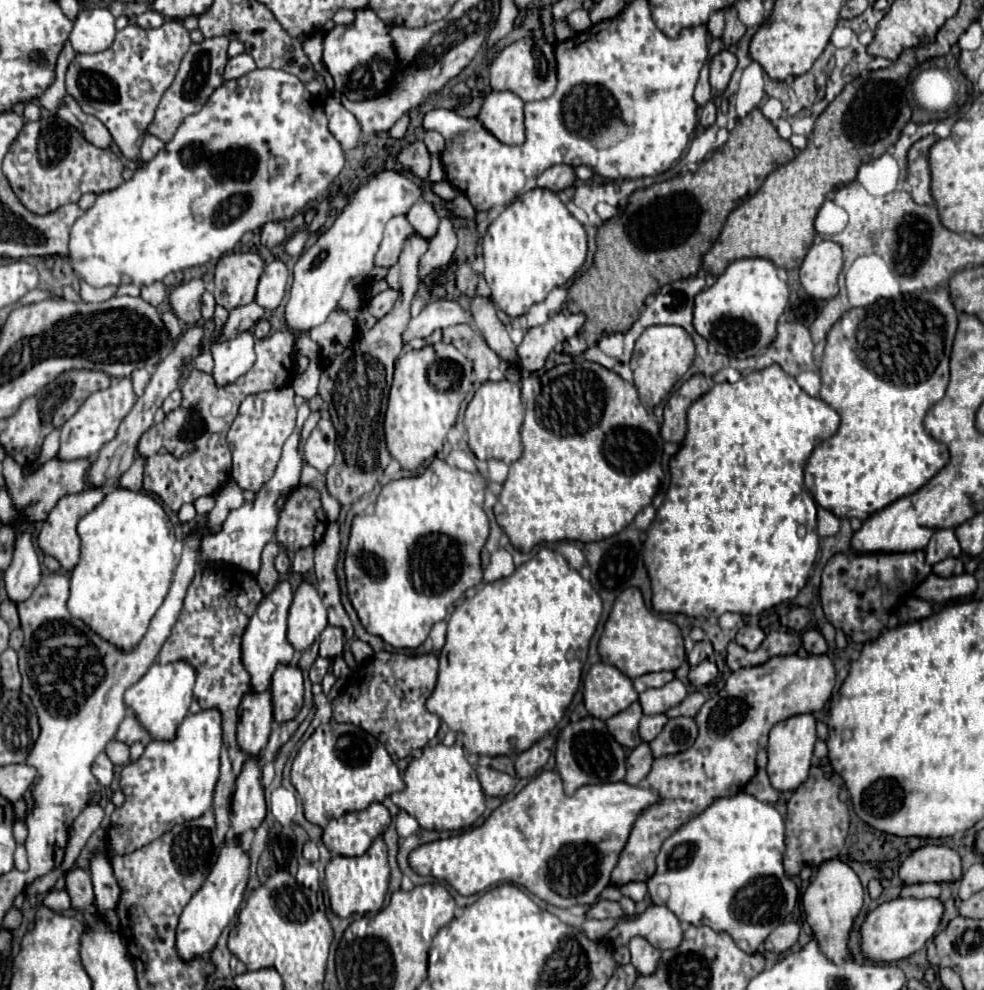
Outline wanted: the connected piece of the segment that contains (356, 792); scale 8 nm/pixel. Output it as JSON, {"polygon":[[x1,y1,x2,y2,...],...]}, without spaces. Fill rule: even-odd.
{"polygon":[[333,720,321,724,299,748,291,768,291,782,303,802,305,818,321,828,331,818,365,810,369,804,383,802,393,792,405,788,397,766,375,736,355,724,339,724]]}

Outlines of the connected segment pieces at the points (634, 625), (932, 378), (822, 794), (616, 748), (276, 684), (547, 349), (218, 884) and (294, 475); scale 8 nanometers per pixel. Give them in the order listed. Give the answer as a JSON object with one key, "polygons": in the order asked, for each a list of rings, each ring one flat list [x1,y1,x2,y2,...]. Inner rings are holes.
{"polygons":[[[627,588,615,598,613,610,605,622,605,630,599,640,599,656,605,664,619,668,633,680,649,672,675,672,685,660,685,648,679,628,673,622,649,612,639,588]],[[941,290,937,294,929,294,929,292,915,292,915,294,903,294,899,298,893,300,881,300,875,302,869,308,851,308,847,310,829,330,827,338,825,338,825,352,823,352,823,360,821,360,821,400,827,402,839,416,841,416,841,426,835,432,833,438,823,440,809,456,807,466,805,466,805,486,811,492,811,496,815,498,815,502,819,506,823,506,825,510,833,512,835,516,843,516,843,518,859,518,865,520,869,514,889,506,891,502,909,496,913,492,917,492,921,486,925,486,947,462,949,462,949,450,935,442,923,428,923,418,925,412,931,408,931,404,939,402,945,396,947,384,949,384,949,354,951,354,951,346,953,346,953,338,955,338,955,330,957,330,957,312,949,300,949,292]],[[813,766,809,772,809,780,805,780,787,802,787,820,785,820,785,854,783,866,787,876,799,874,803,868,803,858,821,858,821,862,835,858,845,846,845,838,849,832,849,810,839,800,839,788,843,780,833,774,825,778,819,766],[811,852,811,856,805,856]],[[585,716,575,724,567,724,557,740,555,750,557,770,565,784,565,792,571,796,577,788,585,784,607,784,625,778,625,754,621,744,609,734,603,720]],[[279,664,271,680,275,722,287,722,303,706,303,672,297,664]],[[565,309,549,318,543,326,529,328,521,346,517,348,523,370,535,372,543,368,547,356,578,332,584,322,582,313,572,314]],[[237,836,227,840,225,846,221,848,221,854,219,854,217,862,213,864,205,884,189,900,189,904,185,906,185,910,179,918,177,950,183,960,191,960,193,956,207,956,215,948,219,934,231,922,231,918,235,918,237,908,243,900,245,886,249,880,249,864,251,864,249,854,243,850,241,840]],[[307,404,299,406,299,416,297,416,297,428,295,432,287,438,287,442,283,444,283,454,281,460,277,464,275,476,255,494,253,502,245,502,241,508,231,510,227,520,223,522,223,528,217,534,207,534,201,540,201,550,199,550,199,560,211,568,223,566,223,564,231,564,237,566,243,572,251,572,251,576,255,576,259,572,261,566,261,550,263,546,273,540,275,536,275,528,277,528,277,520,279,520,279,512,275,508,275,500,281,494,289,494,291,488,295,488,299,484,299,476,301,476,301,468,303,468,303,460,299,454,299,434,303,428,303,422,307,420,307,416,311,414,311,410]]]}

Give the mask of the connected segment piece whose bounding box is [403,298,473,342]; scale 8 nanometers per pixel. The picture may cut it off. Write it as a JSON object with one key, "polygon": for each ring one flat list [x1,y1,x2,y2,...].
{"polygon":[[435,300,427,304,417,318,411,318,403,340,409,342,411,338,427,338,437,328,447,328,455,324,469,324,473,320,471,310,465,310,455,300]]}

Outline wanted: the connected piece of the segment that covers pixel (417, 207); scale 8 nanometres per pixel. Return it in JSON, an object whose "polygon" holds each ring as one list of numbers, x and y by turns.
{"polygon":[[425,200,411,206,411,212,407,212,407,220,427,240,431,240,431,236,435,236,437,226,439,226,439,218,437,218,433,206]]}

